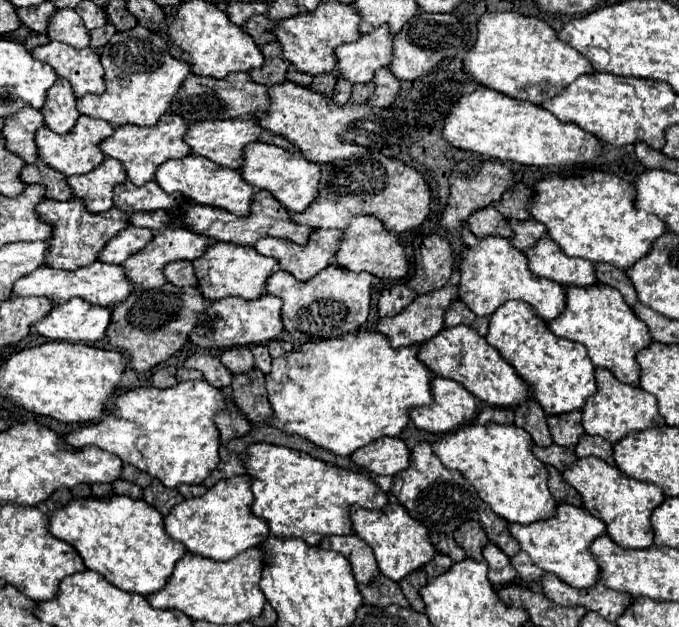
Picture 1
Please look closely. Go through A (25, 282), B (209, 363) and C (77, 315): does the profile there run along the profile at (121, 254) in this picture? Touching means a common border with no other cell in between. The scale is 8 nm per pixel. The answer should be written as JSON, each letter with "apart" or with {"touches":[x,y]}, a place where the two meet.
{"A":{"touches":[108,263]},"B":"apart","C":"apart"}

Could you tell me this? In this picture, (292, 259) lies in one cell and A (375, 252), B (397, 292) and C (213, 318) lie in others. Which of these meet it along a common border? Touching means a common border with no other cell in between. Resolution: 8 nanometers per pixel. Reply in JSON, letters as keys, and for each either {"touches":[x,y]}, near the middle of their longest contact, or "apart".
{"A":{"touches":[336,246]},"B":"apart","C":"apart"}

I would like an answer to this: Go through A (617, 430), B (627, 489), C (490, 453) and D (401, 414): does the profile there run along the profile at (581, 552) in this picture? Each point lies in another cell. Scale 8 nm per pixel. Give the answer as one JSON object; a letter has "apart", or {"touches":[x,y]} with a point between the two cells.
{"A":"apart","B":{"touches":[596,517]},"C":{"touches":[536,519]},"D":"apart"}

